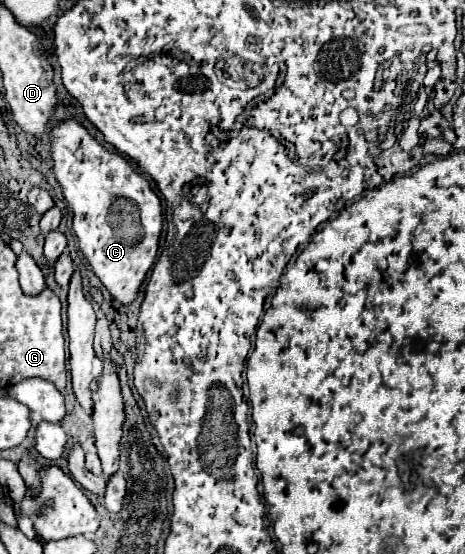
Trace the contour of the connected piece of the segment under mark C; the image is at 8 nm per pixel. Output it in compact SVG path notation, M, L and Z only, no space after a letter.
M65 120L53 130L51 156L55 162L53 166L55 178L61 184L63 196L73 210L73 230L79 238L79 248L83 256L87 258L91 270L99 276L99 280L105 284L105 288L121 306L133 304L147 272L155 264L157 250L159 250L159 238L163 230L163 208L157 194L151 190L149 180L141 176L123 156L115 152L107 152L75 120Z

